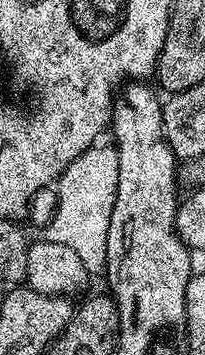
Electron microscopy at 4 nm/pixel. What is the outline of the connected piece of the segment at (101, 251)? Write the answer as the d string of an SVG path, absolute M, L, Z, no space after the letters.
M94 145L66 169L56 184L57 212L45 227L45 239L59 245L71 245L83 265L91 273L105 270L108 257L108 229L111 225L113 207L116 205L119 185L119 157L112 146Z

